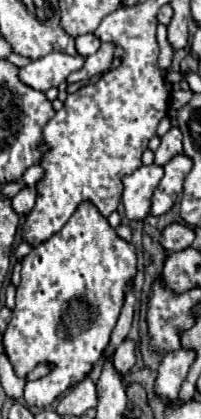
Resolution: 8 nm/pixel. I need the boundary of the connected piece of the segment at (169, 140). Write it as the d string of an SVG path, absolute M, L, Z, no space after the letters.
M173 126L163 138L161 138L161 146L155 152L155 164L165 166L167 160L171 160L171 156L179 154L183 150L183 134L179 130L179 126Z

